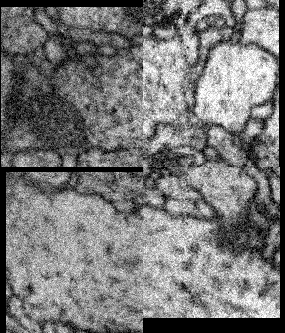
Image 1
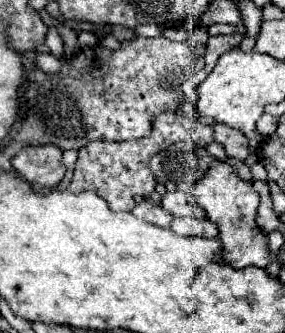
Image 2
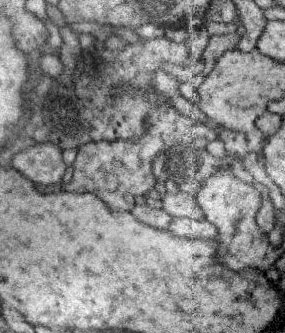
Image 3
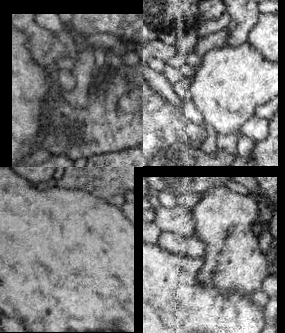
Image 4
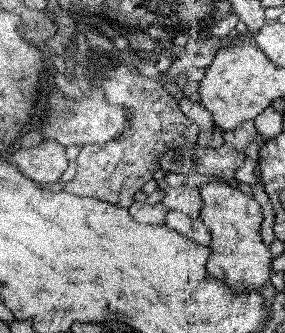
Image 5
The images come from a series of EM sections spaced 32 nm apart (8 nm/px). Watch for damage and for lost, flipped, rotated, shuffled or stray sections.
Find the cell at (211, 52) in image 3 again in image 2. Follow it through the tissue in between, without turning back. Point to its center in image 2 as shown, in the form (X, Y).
(216, 45)

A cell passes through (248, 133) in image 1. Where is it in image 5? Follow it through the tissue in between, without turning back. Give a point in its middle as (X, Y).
(270, 124)

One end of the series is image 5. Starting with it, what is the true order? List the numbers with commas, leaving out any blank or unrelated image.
5, 4, 3, 2, 1

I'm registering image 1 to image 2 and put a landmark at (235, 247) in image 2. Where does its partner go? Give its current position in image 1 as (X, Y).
(231, 232)

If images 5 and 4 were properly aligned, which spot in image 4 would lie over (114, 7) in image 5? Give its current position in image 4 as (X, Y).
(130, 26)

